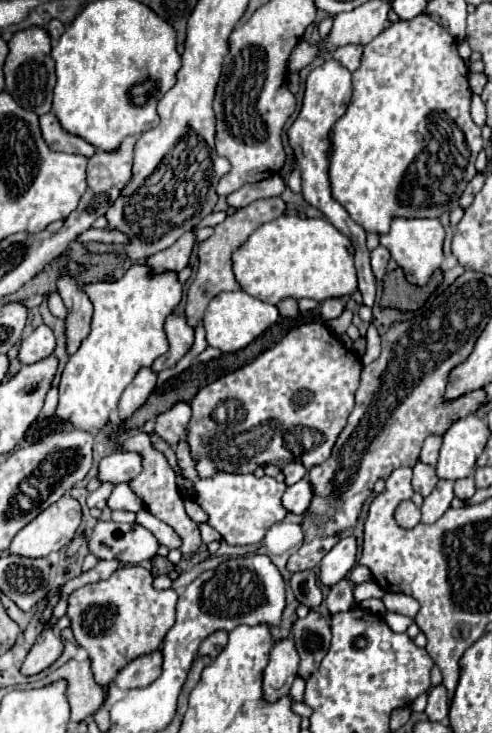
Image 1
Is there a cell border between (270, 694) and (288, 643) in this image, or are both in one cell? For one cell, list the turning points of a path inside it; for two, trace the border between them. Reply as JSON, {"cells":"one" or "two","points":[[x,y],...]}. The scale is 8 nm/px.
{"cells":"one","points":[[266,688]]}

